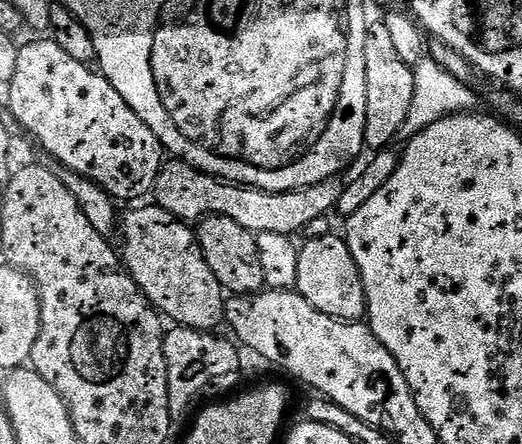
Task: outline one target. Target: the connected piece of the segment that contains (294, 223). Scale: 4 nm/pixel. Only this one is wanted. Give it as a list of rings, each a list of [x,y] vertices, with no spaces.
[[[168,159],[156,180],[154,201],[161,209],[185,223],[199,223],[205,217],[229,217],[254,234],[278,231],[278,235],[292,237],[300,235],[303,228],[319,216],[331,214],[344,187],[343,180],[333,179],[289,193],[267,193],[244,183],[221,181],[219,177],[203,173],[201,169],[196,169],[185,161]]]

